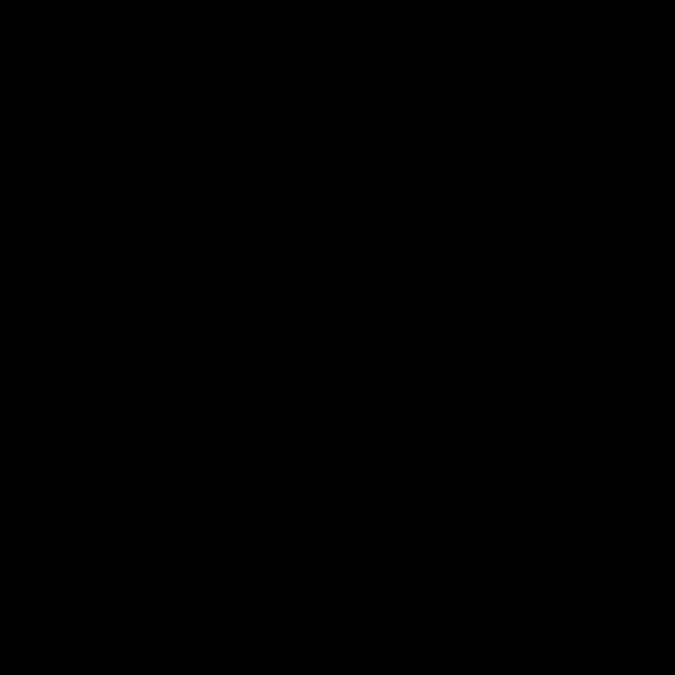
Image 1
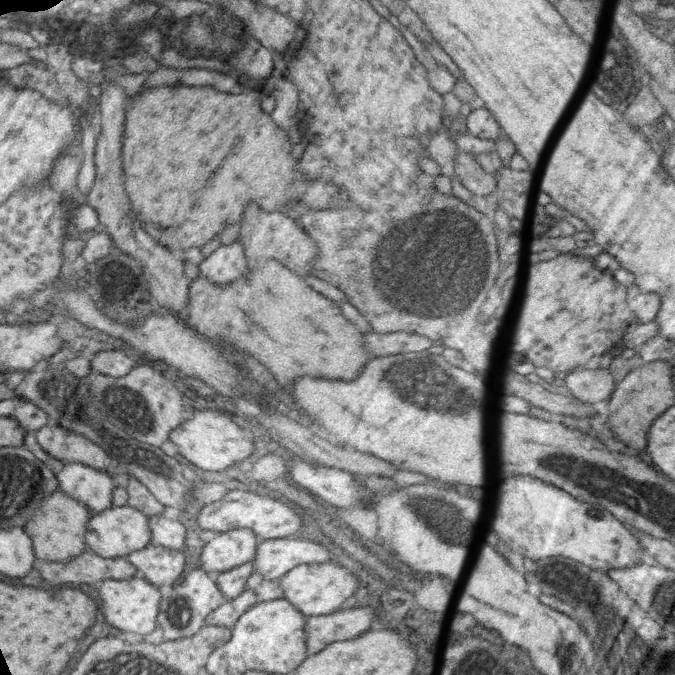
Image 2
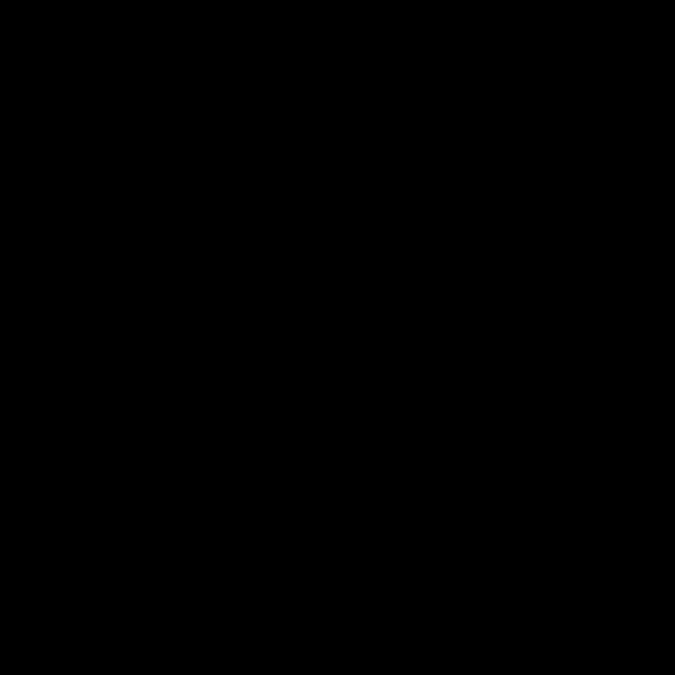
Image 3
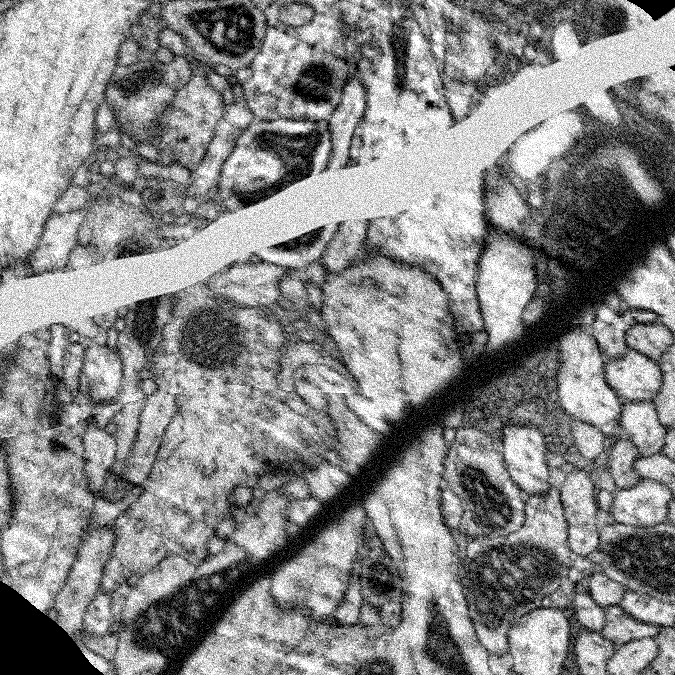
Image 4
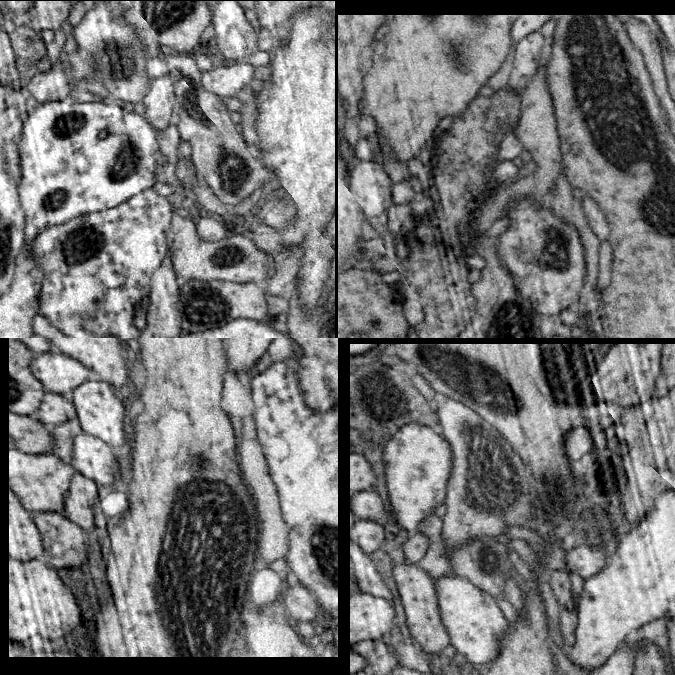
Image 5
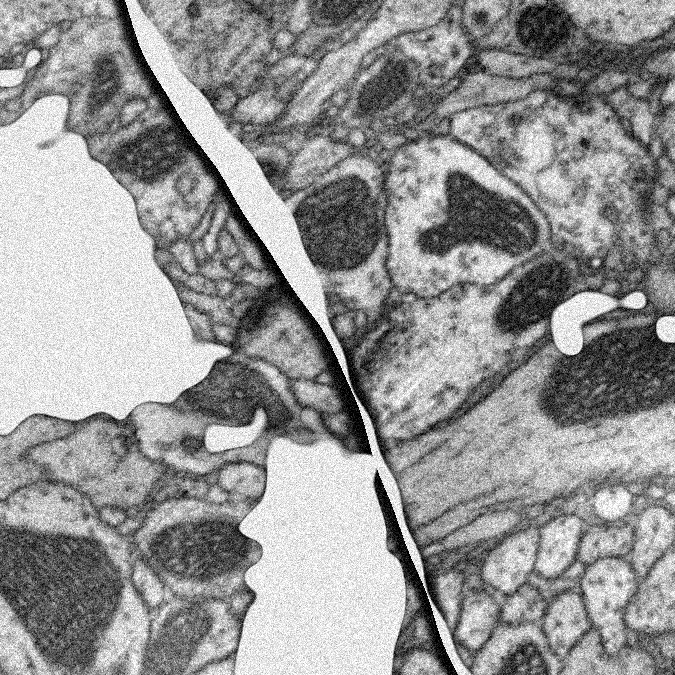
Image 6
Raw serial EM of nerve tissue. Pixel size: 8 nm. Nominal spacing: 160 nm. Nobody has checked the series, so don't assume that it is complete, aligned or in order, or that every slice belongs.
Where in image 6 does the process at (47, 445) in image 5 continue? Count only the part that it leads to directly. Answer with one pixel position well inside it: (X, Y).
(564, 622)

